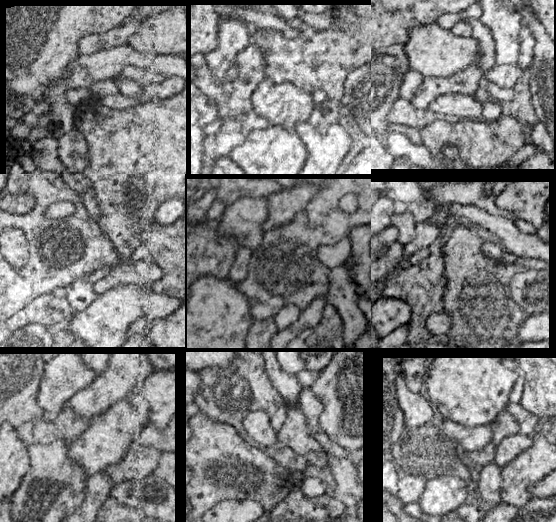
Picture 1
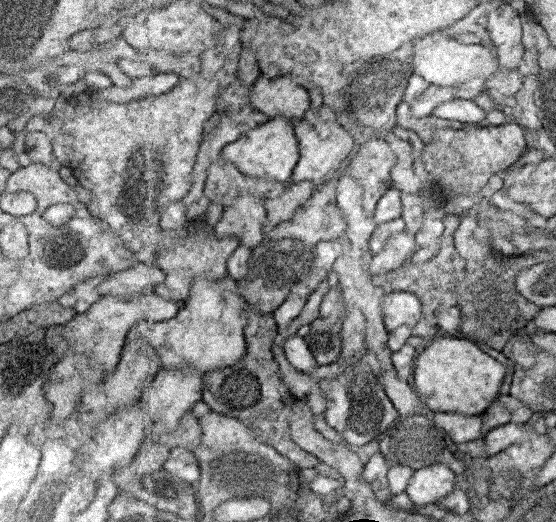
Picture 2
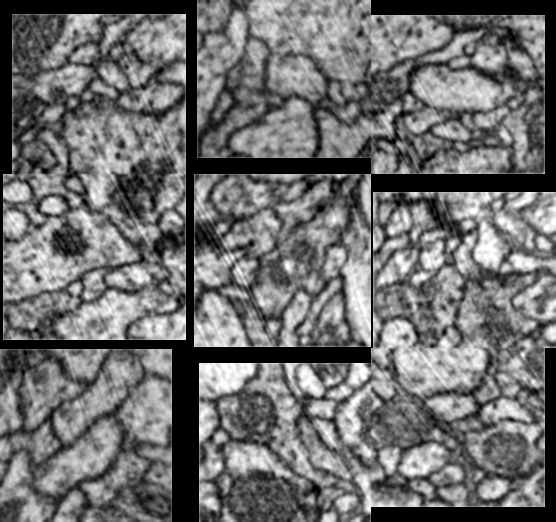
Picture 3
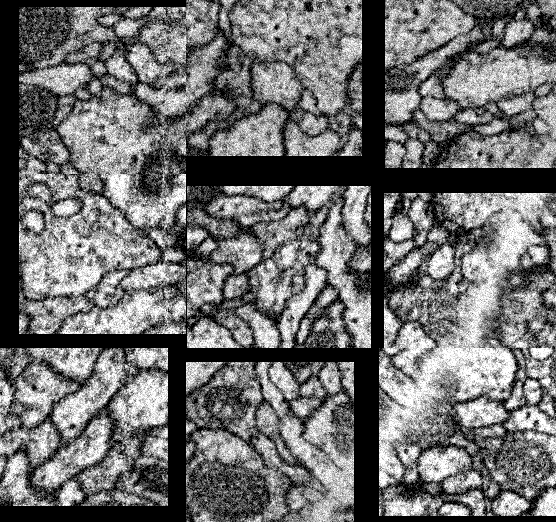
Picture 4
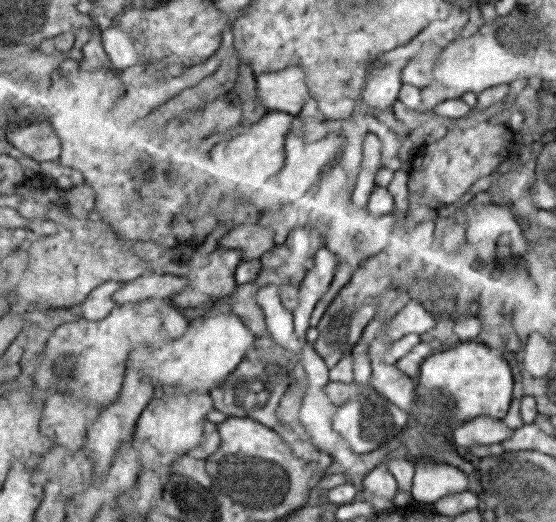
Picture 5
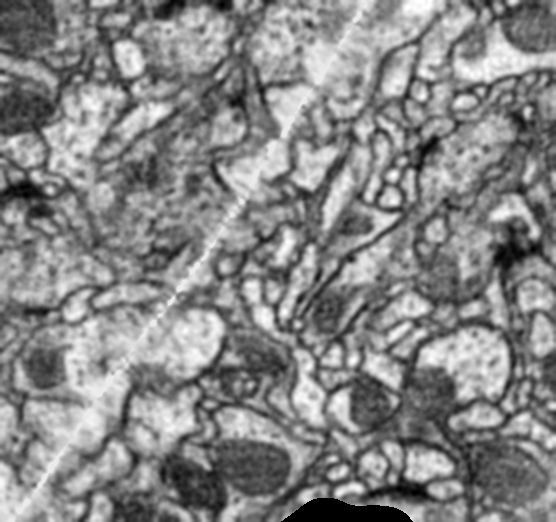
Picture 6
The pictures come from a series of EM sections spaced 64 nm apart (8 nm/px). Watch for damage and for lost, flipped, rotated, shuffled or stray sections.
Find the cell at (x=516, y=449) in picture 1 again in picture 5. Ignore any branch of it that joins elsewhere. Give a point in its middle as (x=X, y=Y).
(x=530, y=438)

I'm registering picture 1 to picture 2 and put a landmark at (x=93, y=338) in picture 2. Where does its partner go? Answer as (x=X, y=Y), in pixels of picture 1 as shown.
(x=92, y=337)

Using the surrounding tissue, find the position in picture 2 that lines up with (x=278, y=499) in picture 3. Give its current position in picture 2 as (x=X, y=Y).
(x=257, y=474)

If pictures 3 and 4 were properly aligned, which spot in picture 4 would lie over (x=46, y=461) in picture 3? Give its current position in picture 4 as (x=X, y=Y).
(x=50, y=445)

